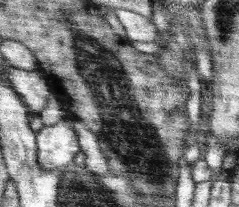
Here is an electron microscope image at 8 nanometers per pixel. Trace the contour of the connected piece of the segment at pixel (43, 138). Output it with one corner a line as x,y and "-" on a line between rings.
59,120
59,123
42,127
36,132
36,146
38,147
38,164
41,169
58,173
61,169
73,163
76,154
81,151
79,134
73,128
72,120

